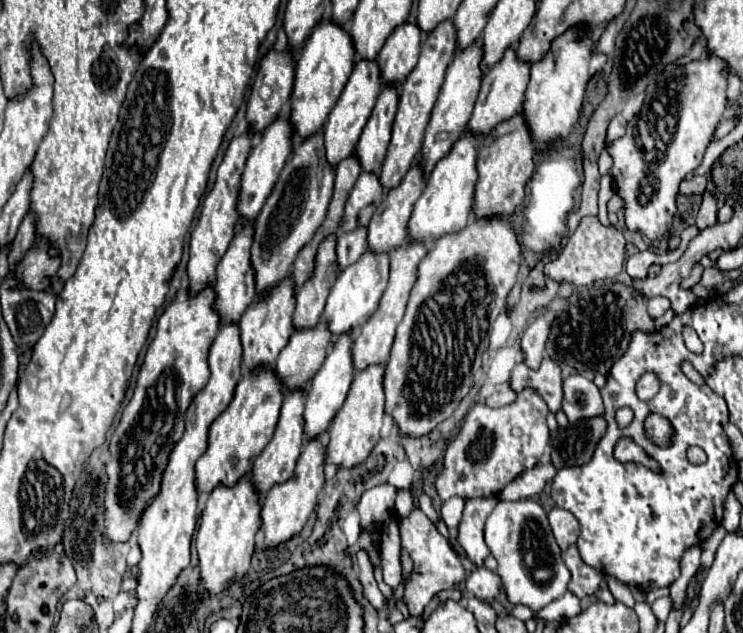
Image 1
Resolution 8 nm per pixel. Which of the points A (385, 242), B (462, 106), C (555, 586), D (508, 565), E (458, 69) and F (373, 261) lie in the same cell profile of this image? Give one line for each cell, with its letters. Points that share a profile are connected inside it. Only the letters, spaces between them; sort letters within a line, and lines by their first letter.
A
B E
C D
F

